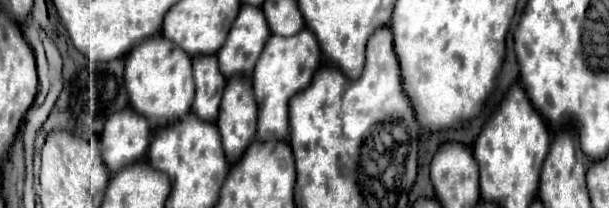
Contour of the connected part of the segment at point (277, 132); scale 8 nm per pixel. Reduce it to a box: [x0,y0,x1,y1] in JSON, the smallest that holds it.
[252,28,322,140]

